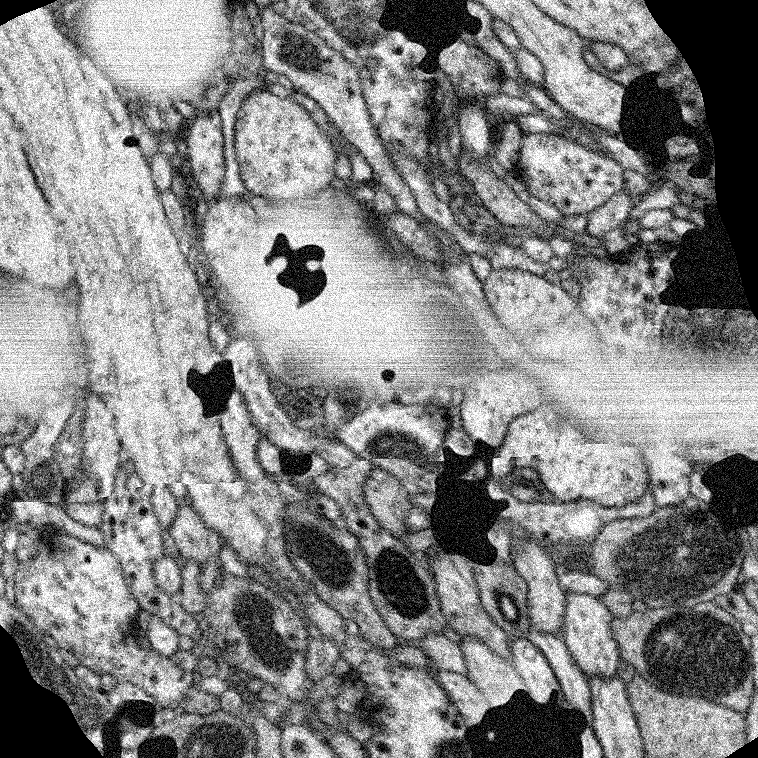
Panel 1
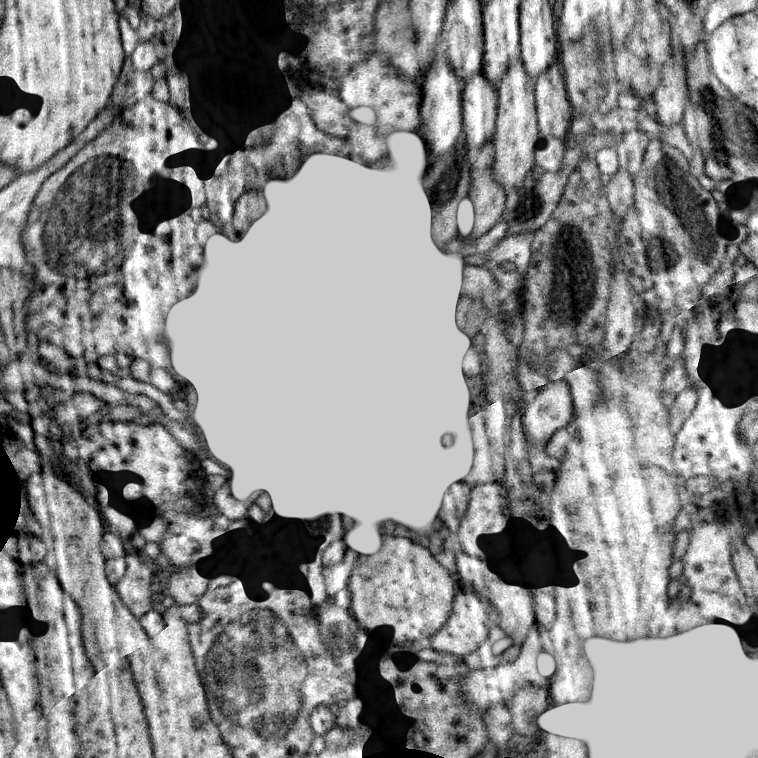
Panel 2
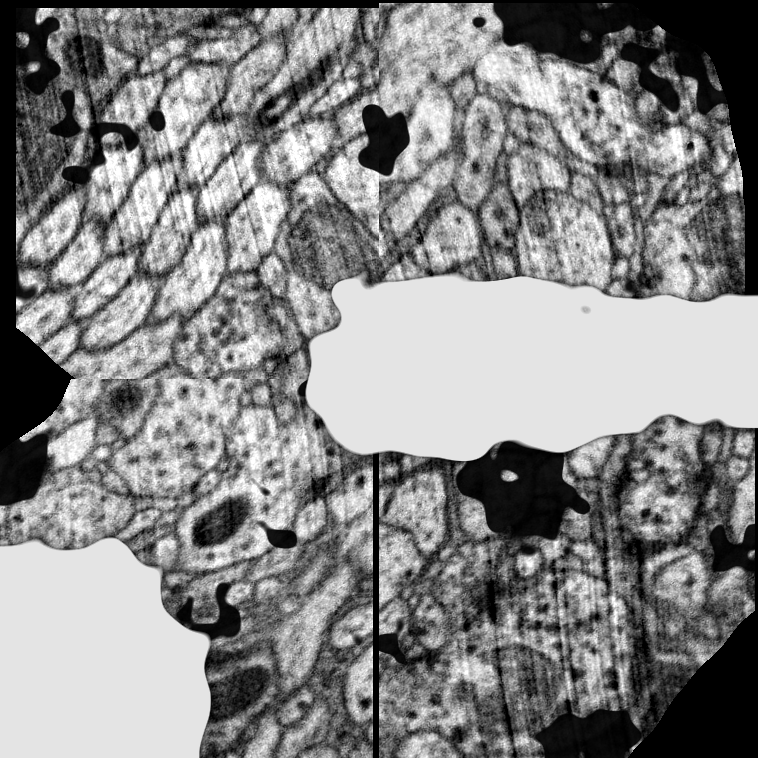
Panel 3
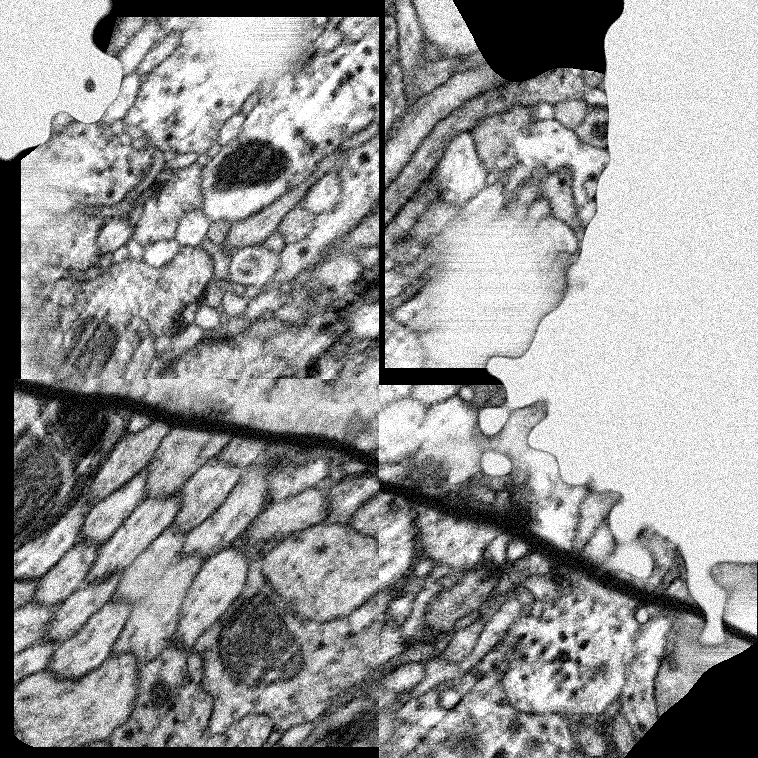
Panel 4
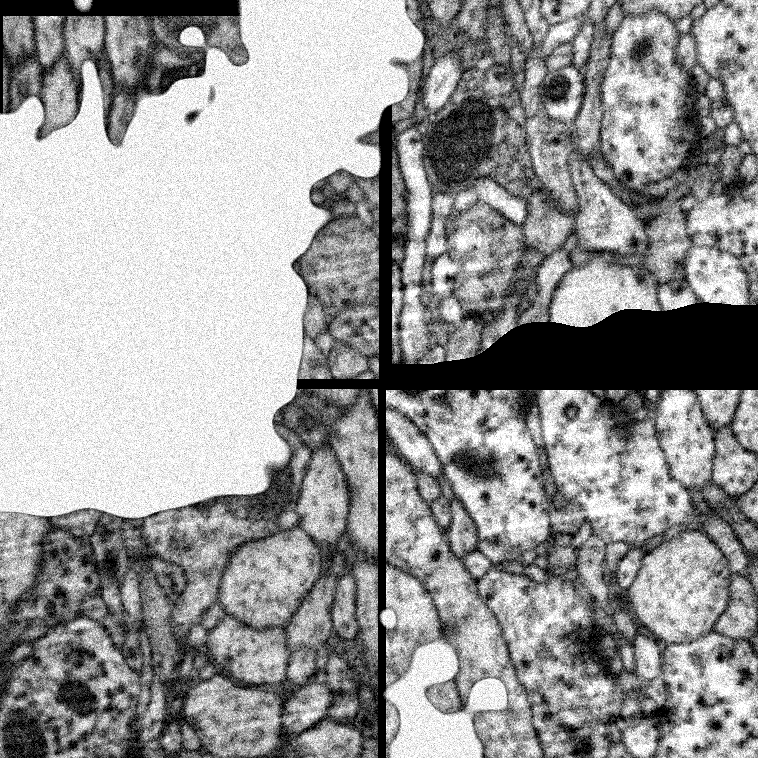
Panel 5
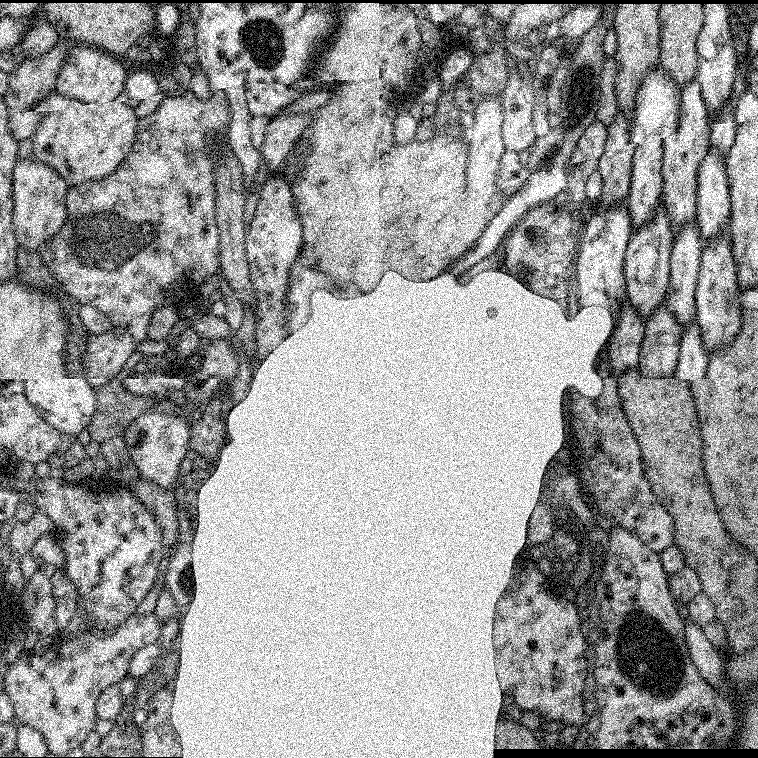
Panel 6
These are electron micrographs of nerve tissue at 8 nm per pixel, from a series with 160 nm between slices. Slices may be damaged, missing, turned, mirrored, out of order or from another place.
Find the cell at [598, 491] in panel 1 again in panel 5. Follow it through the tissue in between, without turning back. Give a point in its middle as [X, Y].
[268, 581]

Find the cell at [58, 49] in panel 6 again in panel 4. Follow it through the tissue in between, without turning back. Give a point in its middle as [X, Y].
[301, 510]

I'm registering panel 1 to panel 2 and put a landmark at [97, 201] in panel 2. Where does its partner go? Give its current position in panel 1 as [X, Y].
[717, 356]

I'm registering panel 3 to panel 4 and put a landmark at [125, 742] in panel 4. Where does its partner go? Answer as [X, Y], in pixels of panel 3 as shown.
[200, 370]

